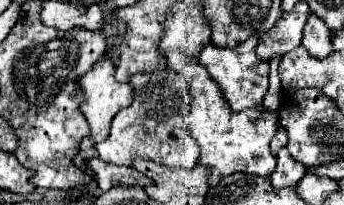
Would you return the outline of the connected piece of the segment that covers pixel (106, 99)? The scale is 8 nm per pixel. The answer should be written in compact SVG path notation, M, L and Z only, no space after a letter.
M102 58L88 74L82 76L80 80L80 86L84 90L84 102L80 104L80 112L84 114L88 126L90 126L90 134L80 142L80 150L78 155L73 159L75 166L80 167L84 170L86 168L86 162L90 158L94 158L98 152L96 152L96 144L106 140L108 134L110 134L110 122L112 118L126 106L132 104L132 98L134 98L134 88L130 84L120 84L116 78L114 78L114 64L110 58Z

